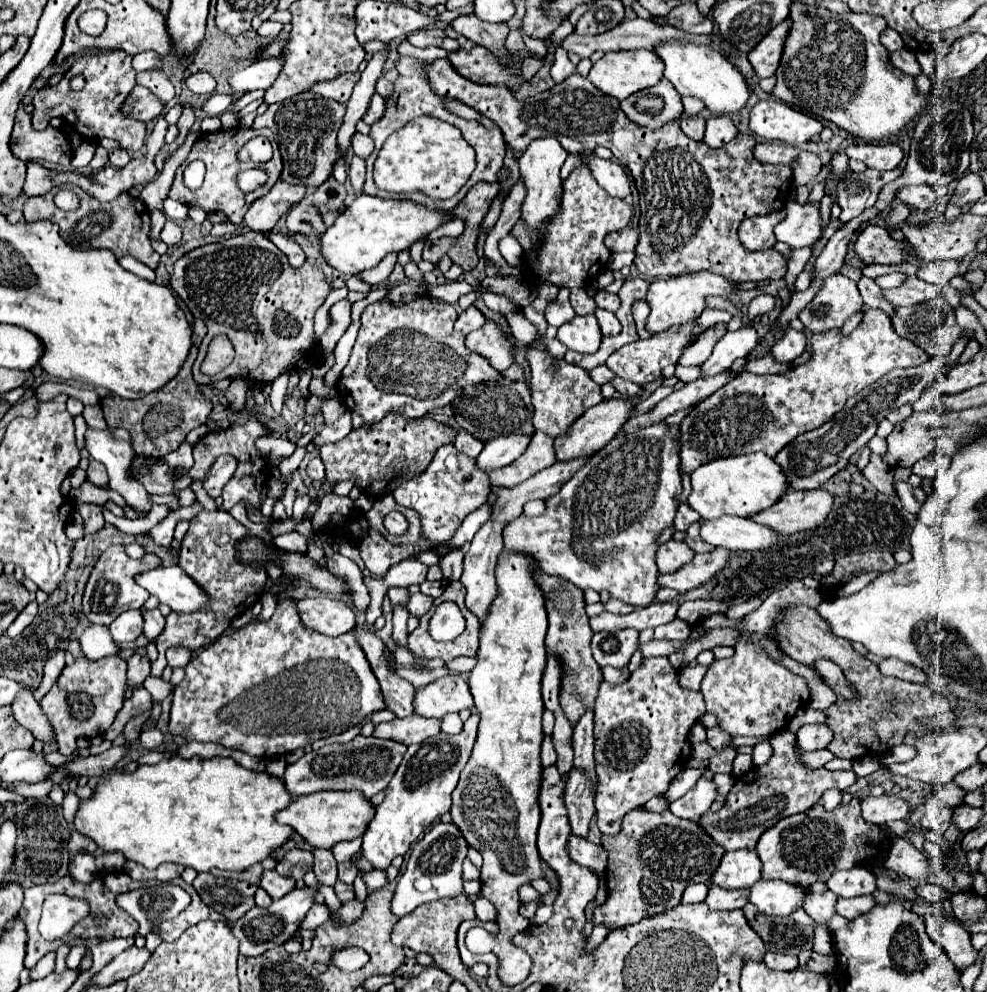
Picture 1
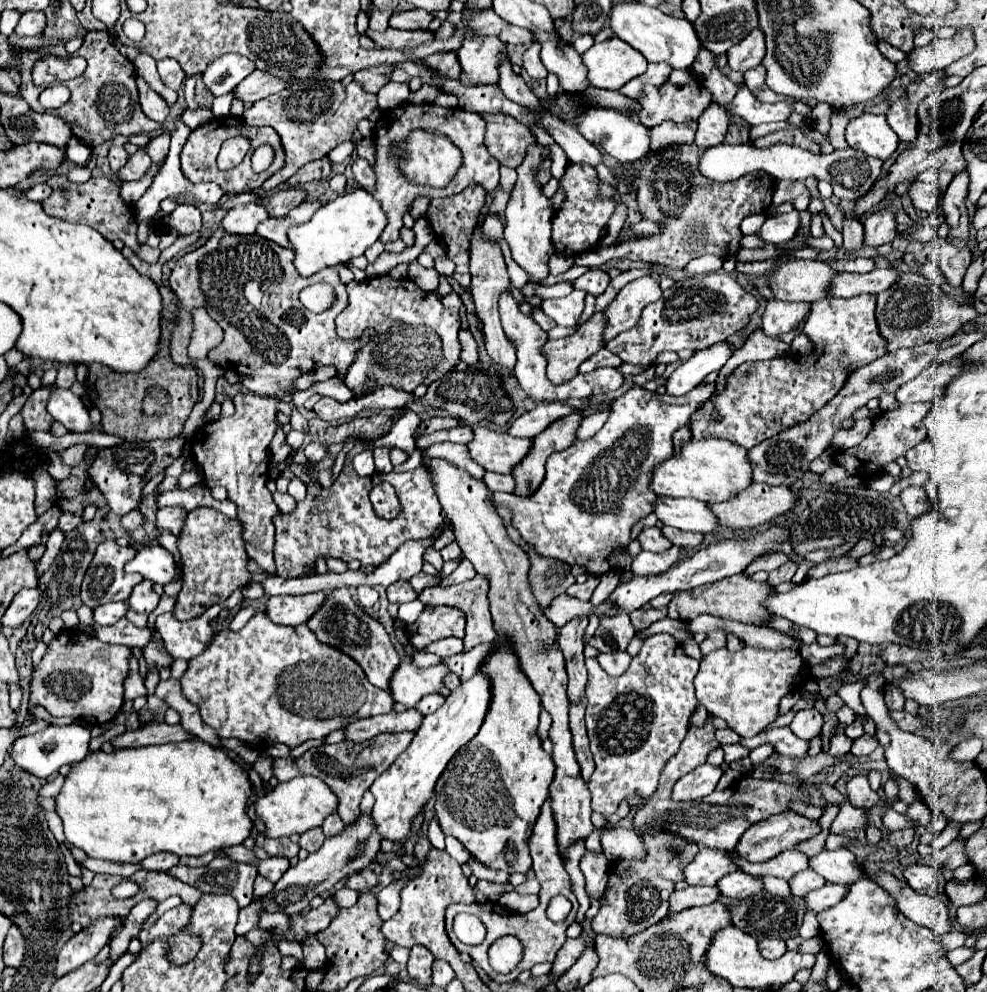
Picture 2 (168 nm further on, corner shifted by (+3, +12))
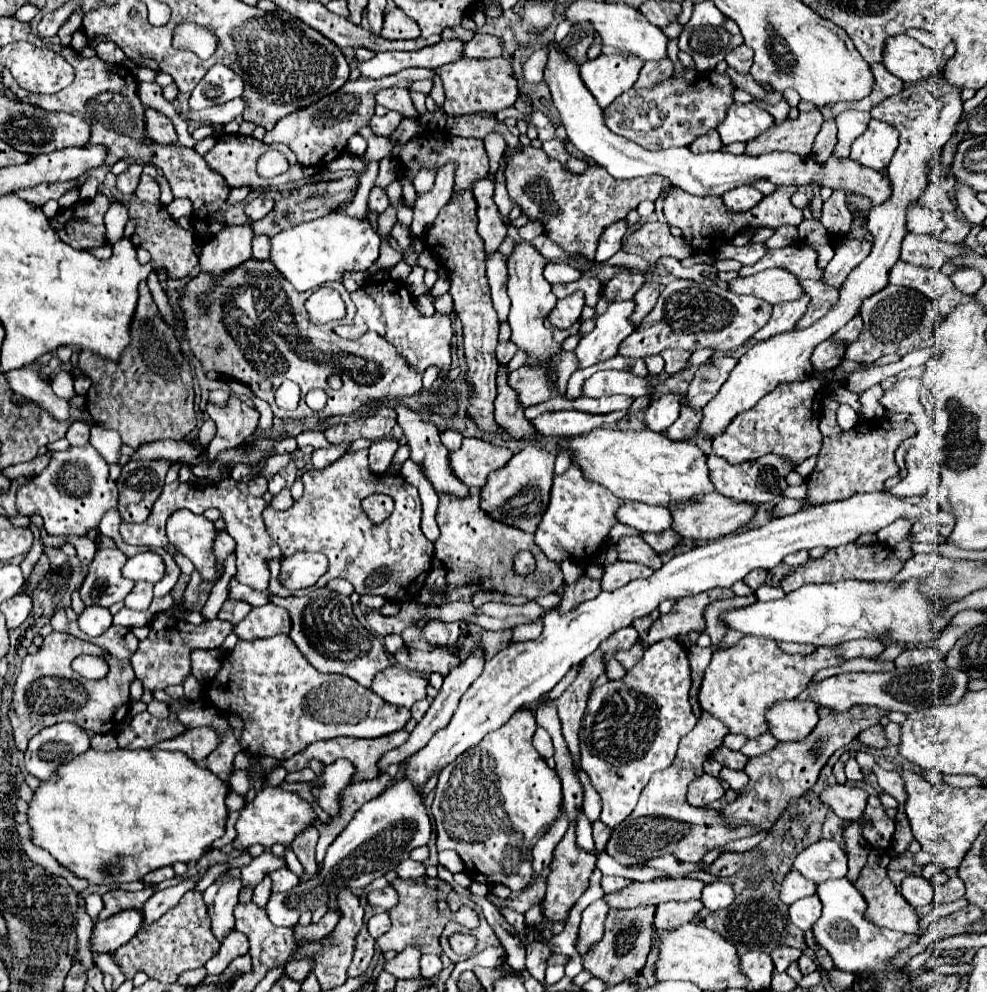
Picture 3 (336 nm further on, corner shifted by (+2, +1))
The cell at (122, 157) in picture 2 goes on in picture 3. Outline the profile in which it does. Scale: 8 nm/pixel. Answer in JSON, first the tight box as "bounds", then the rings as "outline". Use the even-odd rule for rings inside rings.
{"bounds":[116,164,142,194],"outline":[[[128,164],[128,168],[116,176],[116,188],[124,194],[132,194],[136,184],[138,184],[138,178],[142,174],[142,166],[140,164]]]}

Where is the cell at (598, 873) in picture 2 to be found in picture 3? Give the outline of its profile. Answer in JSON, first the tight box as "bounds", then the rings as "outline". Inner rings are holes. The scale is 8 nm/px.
{"bounds":[576,900,610,956],"outline":[[[598,900],[598,902],[592,902],[584,912],[582,912],[582,922],[580,922],[580,940],[576,944],[576,950],[584,956],[590,946],[594,942],[598,942],[604,934],[604,920],[606,920],[606,914],[608,914],[610,906],[606,904],[606,900]]]}

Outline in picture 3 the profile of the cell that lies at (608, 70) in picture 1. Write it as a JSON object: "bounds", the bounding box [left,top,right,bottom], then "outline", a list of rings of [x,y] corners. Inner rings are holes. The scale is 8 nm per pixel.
{"bounds":[580,54,642,108],"outline":[[[600,54],[580,66],[580,76],[600,108],[610,106],[620,94],[630,90],[640,76],[642,60],[624,54]]]}

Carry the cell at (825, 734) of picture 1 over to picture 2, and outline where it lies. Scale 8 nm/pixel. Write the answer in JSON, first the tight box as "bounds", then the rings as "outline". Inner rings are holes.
{"bounds":[789,707,823,741],"outline":[[[813,707],[801,709],[801,711],[795,713],[795,717],[793,717],[793,721],[791,721],[789,727],[791,727],[791,731],[793,731],[797,737],[809,741],[811,737],[817,737],[817,733],[821,733],[823,717],[821,717],[821,713],[819,713],[817,709],[813,709]]]}

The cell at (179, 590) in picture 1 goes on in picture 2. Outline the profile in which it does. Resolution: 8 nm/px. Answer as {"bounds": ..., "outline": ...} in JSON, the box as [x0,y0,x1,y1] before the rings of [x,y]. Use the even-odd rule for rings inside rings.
{"bounds":[125,545,177,585],"outline":[[[161,545],[155,547],[143,547],[137,551],[137,555],[125,565],[127,573],[141,573],[145,579],[151,579],[153,583],[167,585],[177,577],[177,567],[169,551],[165,551]]]}

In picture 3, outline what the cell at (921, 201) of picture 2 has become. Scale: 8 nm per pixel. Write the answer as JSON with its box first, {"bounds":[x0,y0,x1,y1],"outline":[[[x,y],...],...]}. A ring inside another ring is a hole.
{"bounds":[940,212,970,244],"outline":[[[944,212],[944,214],[942,214],[942,220],[944,220],[944,224],[946,224],[944,232],[940,234],[940,238],[942,238],[944,242],[952,242],[952,244],[962,242],[962,240],[966,238],[966,234],[970,232],[970,222],[958,218],[954,212]]]}

